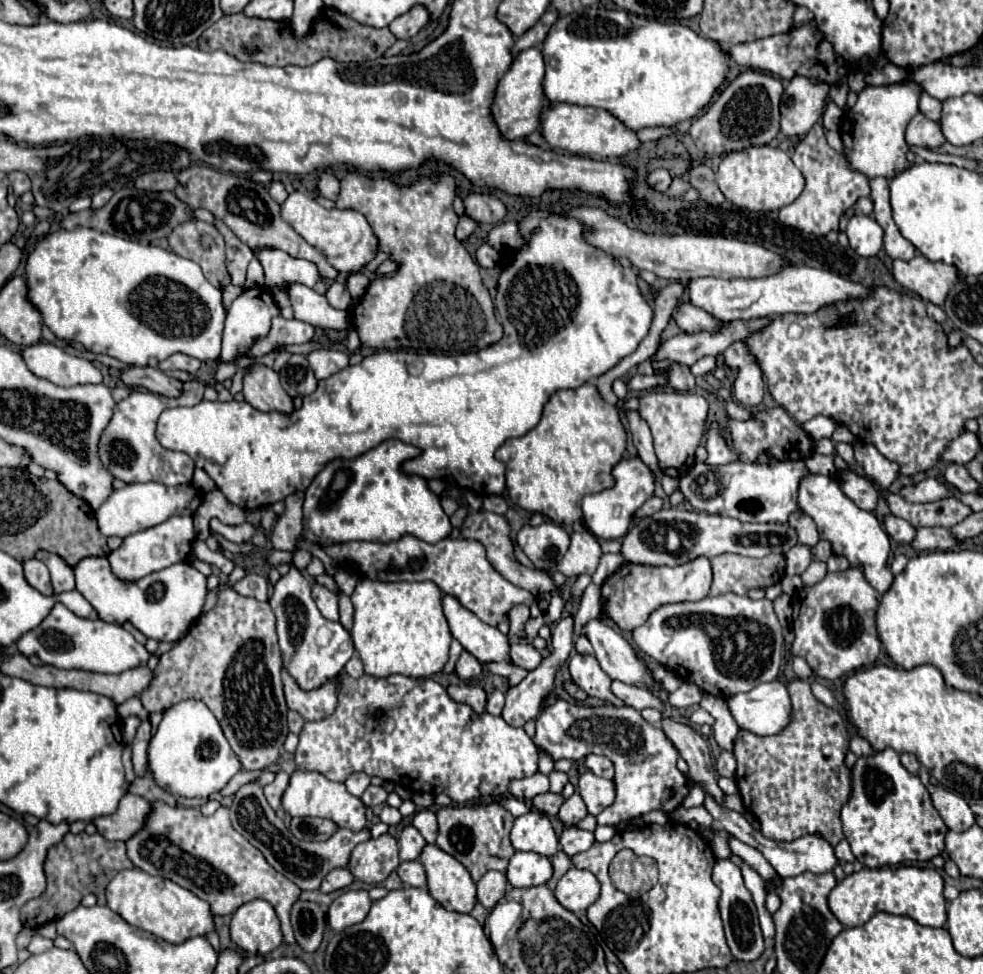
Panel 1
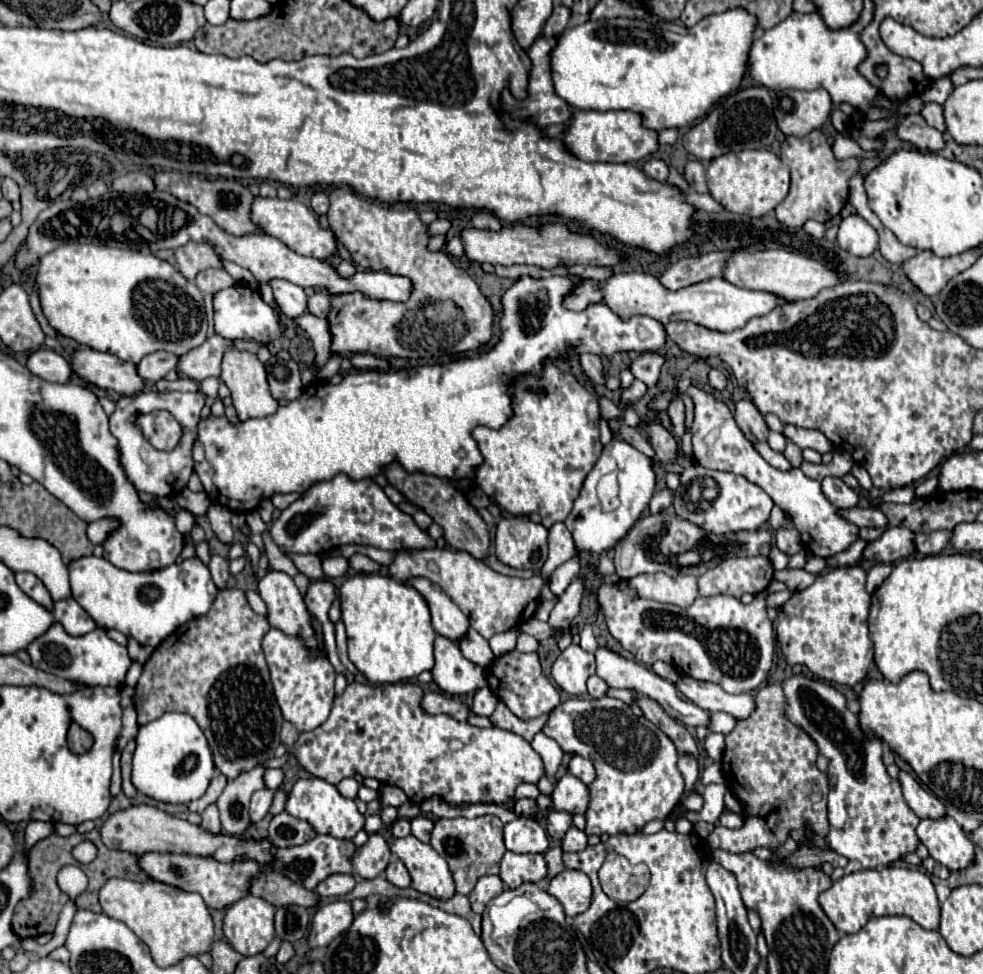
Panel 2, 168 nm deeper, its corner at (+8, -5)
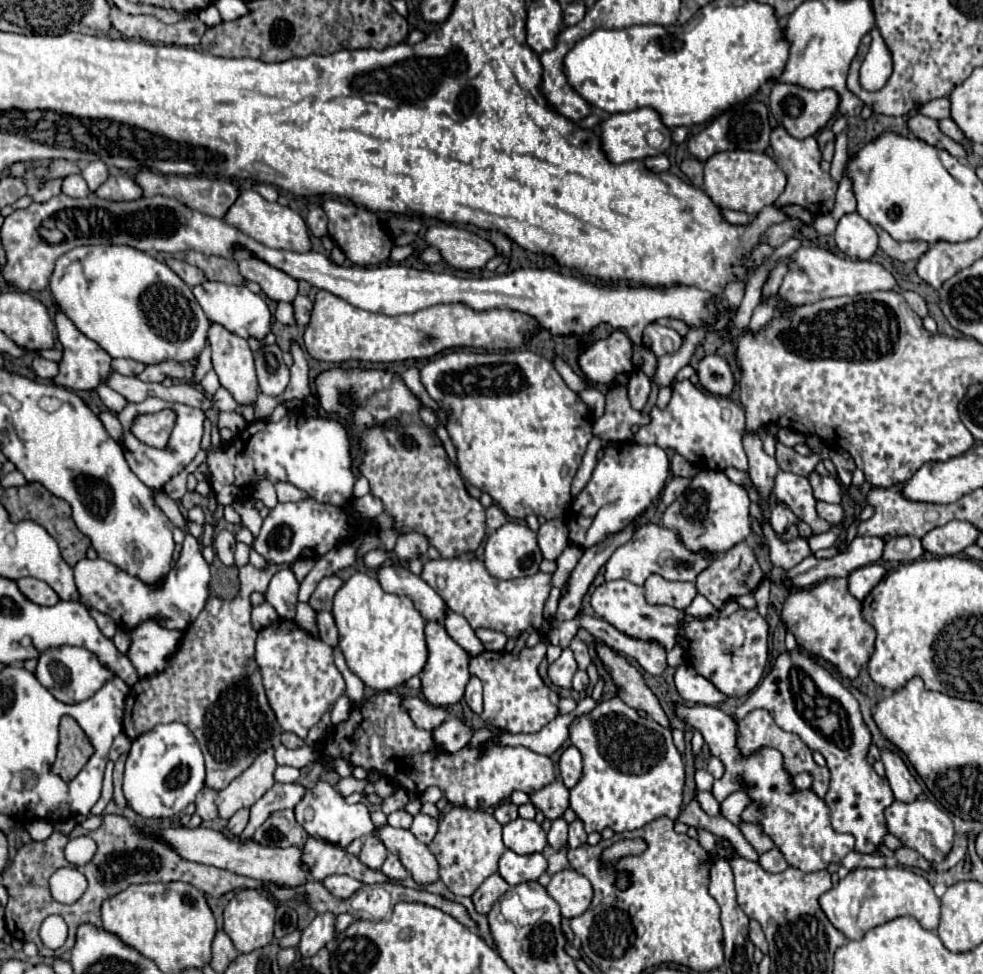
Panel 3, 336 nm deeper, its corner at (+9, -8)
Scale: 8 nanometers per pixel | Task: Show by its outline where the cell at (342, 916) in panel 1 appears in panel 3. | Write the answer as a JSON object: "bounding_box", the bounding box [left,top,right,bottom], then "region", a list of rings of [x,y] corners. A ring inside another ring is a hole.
{"bounding_box":[298,913,336,957],"region":[[[322,913],[316,915],[314,921],[304,929],[298,949],[302,957],[316,955],[326,943],[330,943],[336,937],[336,915],[334,913]]]}

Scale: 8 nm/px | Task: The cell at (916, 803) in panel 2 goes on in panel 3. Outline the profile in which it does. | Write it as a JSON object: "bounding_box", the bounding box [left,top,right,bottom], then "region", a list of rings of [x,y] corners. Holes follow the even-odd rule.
{"bounding_box":[882,751,922,803],"region":[[[882,751],[882,761],[886,767],[886,779],[890,781],[896,801],[902,801],[902,803],[916,801],[922,795],[922,789],[912,777],[912,773],[908,771],[906,763],[890,751]]]}

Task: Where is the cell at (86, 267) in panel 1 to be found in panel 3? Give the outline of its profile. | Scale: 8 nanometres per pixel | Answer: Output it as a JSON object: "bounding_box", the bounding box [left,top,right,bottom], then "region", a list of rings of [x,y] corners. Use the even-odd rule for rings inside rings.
{"bounding_box":[50,245,208,365],"region":[[[84,245],[76,247],[56,259],[50,277],[52,299],[58,309],[82,331],[88,339],[96,341],[110,357],[134,359],[146,365],[166,359],[194,359],[206,343],[208,319],[198,305],[192,289],[162,261],[126,247],[126,245]]]}

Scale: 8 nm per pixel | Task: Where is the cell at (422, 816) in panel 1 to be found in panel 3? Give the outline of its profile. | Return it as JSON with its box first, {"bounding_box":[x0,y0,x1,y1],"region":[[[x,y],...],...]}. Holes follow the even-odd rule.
{"bounding_box":[410,813,438,843],"region":[[[418,813],[414,817],[414,823],[410,827],[410,831],[414,833],[414,837],[420,841],[420,843],[430,843],[438,831],[438,821],[430,815],[424,815],[424,813]]]}

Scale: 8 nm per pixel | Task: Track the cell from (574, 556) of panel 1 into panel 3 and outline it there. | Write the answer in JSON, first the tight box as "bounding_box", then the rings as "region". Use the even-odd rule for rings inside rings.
{"bounding_box":[538,519,568,561],"region":[[[554,519],[554,521],[546,521],[544,525],[540,525],[538,545],[542,549],[544,559],[556,561],[560,553],[568,547],[568,533],[566,533],[564,521]]]}

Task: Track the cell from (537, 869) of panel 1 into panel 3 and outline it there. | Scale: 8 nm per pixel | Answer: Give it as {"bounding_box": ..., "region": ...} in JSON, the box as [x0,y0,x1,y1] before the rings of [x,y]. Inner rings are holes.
{"bounding_box":[498,851,548,885],"region":[[[506,851],[498,863],[500,877],[510,885],[520,885],[524,881],[536,881],[544,871],[548,863],[542,853],[532,855],[518,855],[514,851]]]}

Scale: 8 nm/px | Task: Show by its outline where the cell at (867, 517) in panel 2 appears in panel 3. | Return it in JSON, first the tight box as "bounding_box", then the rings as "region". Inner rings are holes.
{"bounding_box":[818,501,844,525],"region":[[[820,501],[818,503],[818,515],[822,519],[826,519],[830,525],[838,525],[844,519],[844,509],[842,509],[842,505],[830,505],[830,503]]]}

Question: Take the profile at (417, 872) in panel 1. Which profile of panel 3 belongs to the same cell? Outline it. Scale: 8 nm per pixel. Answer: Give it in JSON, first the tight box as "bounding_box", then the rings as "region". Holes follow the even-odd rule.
{"bounding_box":[380,855,410,881],"region":[[[388,855],[388,859],[384,861],[382,869],[380,869],[390,881],[404,881],[406,877],[410,877],[410,873],[404,869],[404,865],[400,863],[400,859],[396,855]]]}

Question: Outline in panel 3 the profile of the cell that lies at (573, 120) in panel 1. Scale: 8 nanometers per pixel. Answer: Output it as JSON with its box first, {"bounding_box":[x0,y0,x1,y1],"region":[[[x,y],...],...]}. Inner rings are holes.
{"bounding_box":[600,109,672,163],"region":[[[636,109],[630,113],[616,113],[600,123],[600,143],[606,159],[610,163],[626,163],[626,161],[636,161],[636,159],[646,159],[658,153],[664,153],[672,139],[670,131],[662,125],[660,115],[654,109]],[[666,137],[666,139],[665,139]]]}

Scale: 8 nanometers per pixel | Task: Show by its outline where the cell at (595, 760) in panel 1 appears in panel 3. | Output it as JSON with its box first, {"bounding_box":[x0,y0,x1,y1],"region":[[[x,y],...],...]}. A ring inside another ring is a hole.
{"bounding_box":[558,747,582,789],"region":[[[568,747],[562,753],[558,767],[560,767],[560,775],[562,775],[564,785],[572,789],[580,781],[580,777],[582,777],[582,757],[580,757],[578,749]]]}

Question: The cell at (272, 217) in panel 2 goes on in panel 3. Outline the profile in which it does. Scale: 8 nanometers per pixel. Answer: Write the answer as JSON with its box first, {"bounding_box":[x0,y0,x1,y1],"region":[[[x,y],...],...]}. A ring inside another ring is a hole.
{"bounding_box":[224,191,312,253],"region":[[[242,191],[242,197],[238,197],[238,201],[234,203],[234,209],[230,209],[224,221],[242,229],[244,233],[250,233],[250,237],[264,243],[266,247],[286,249],[286,251],[296,251],[296,253],[306,253],[312,249],[312,237],[300,213],[280,203],[268,203],[256,191]]]}

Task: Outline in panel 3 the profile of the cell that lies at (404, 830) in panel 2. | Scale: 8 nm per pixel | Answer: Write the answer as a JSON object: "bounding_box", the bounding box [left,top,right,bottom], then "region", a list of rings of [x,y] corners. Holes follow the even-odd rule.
{"bounding_box":[388,811,412,829],"region":[[[394,811],[388,815],[388,825],[408,829],[412,825],[412,815],[408,815],[406,811]]]}

